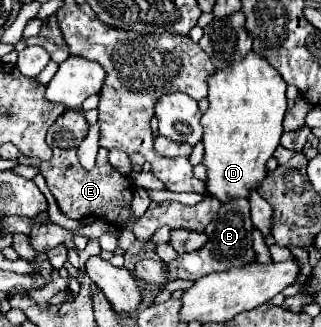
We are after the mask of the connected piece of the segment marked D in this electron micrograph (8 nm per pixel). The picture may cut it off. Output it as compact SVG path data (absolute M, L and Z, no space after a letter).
M248 53L242 63L216 71L208 79L208 85L210 107L202 115L206 191L220 203L238 197L248 199L252 189L258 191L260 181L268 177L266 163L274 155L284 133L282 119L286 113L286 83L268 61Z

